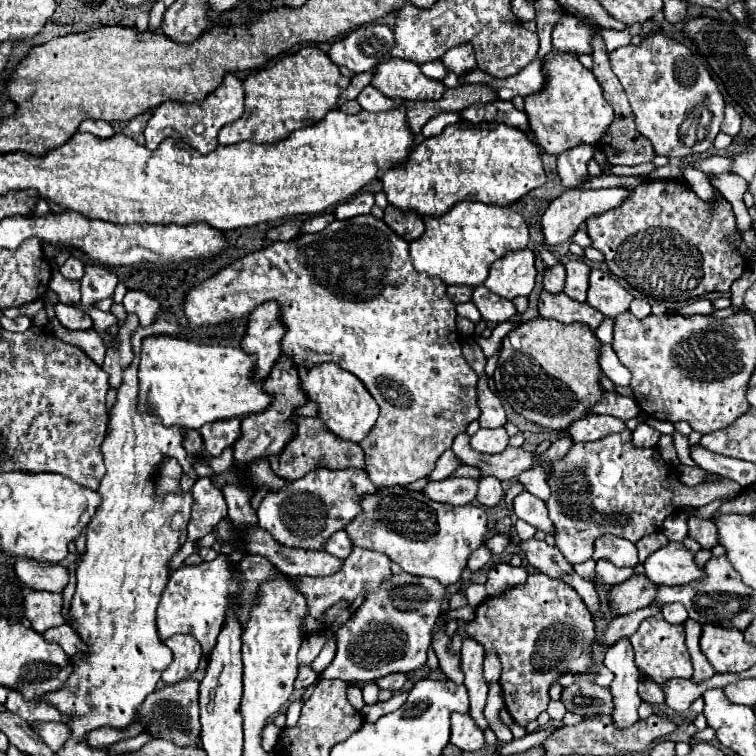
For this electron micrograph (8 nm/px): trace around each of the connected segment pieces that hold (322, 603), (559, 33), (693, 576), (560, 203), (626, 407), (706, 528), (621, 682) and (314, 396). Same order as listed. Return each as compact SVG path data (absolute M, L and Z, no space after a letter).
M354 547L352 553L350 553L350 557L344 559L340 571L336 571L334 575L328 575L328 577L288 577L288 575L284 575L304 595L304 599L308 603L308 613L302 619L300 631L302 633L316 633L316 631L328 629L326 611L332 605L342 603L342 601L352 603L360 595L366 599L368 593L372 593L374 589L380 587L380 583L384 583L384 581L388 581L392 577L390 565L392 565L392 561L384 553L362 549L362 547Z
M564 13L552 29L552 45L556 51L566 51L574 55L592 53L590 27L574 15Z
M668 543L654 551L646 563L646 577L658 585L686 585L702 579L702 569L694 563L694 555L682 543Z
M596 189L596 191L564 191L560 197L556 197L546 213L542 215L542 235L546 245L560 245L572 237L576 229L584 225L584 221L592 215L600 215L624 201L628 197L628 189Z
M604 391L602 399L592 407L592 413L606 413L606 415L614 415L622 421L632 419L640 413L640 407L636 405L636 399L632 397L622 397L618 393L608 393Z
M688 517L688 535L700 543L702 549L712 549L718 543L718 531L710 519Z
M628 639L616 641L612 649L608 649L604 665L616 675L610 691L614 695L614 713L612 719L618 727L628 727L638 721L638 705L642 699L638 697L638 669L632 657L632 645Z
M322 363L314 369L300 369L300 389L306 395L306 401L316 401L320 409L320 421L332 431L336 437L352 443L360 443L364 437L370 435L376 419L378 419L378 405L374 397L364 389L364 385L348 371L342 371L334 363Z

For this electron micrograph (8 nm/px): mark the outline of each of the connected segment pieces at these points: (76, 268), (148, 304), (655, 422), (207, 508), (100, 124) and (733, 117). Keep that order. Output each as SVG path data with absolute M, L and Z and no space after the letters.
M70 257L62 267L60 267L60 273L70 279L70 281L80 281L80 277L84 275L84 265L80 259L76 257Z
M128 291L124 301L122 301L126 313L132 313L140 319L142 327L148 327L156 321L158 313L160 313L160 305L156 299L152 299L150 295L142 293L142 291Z
M648 417L646 423L650 425L650 427L656 429L661 434L669 434L672 435L675 431L674 425L668 421L660 421L654 417Z
M200 477L192 485L192 495L194 495L194 505L192 505L192 517L188 523L188 539L184 547L172 557L170 569L178 569L188 555L196 551L196 541L204 535L208 535L214 525L226 517L226 501L220 489L212 483L210 477Z
M86 119L80 123L78 131L88 131L100 139L106 139L106 137L112 137L114 135L114 129L108 121L96 121L96 119Z
M728 105L728 107L726 107L724 121L722 121L722 131L734 137L734 135L738 135L738 133L740 133L740 123L742 123L740 115L738 115L738 113Z

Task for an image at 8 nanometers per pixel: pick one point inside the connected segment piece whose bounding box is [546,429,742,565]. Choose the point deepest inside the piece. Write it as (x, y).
(608, 486)

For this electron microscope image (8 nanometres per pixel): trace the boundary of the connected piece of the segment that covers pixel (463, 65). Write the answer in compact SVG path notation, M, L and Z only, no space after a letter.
M470 43L464 45L456 45L456 49L450 49L444 57L442 57L444 65L448 65L448 69L452 69L456 75L466 73L470 69L476 67L476 57L474 57L474 49Z

